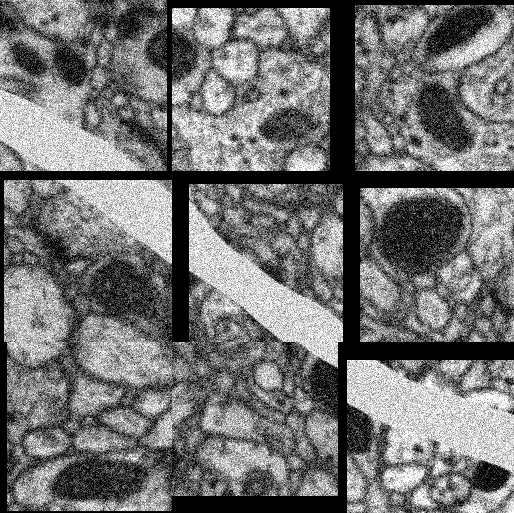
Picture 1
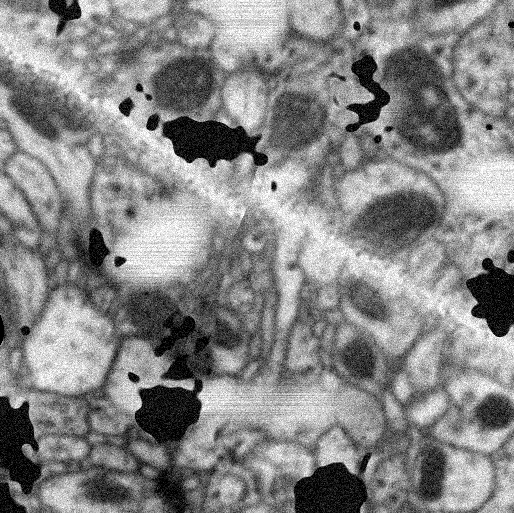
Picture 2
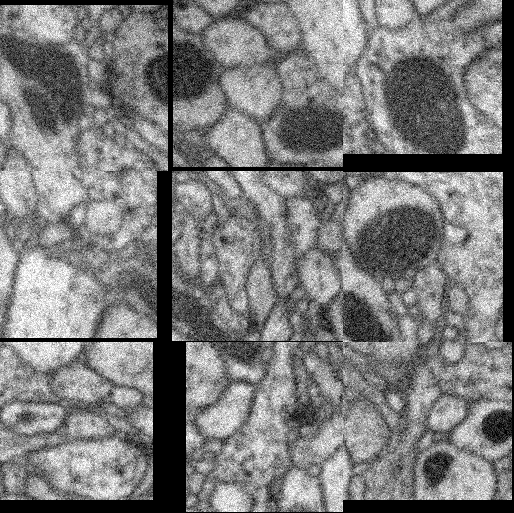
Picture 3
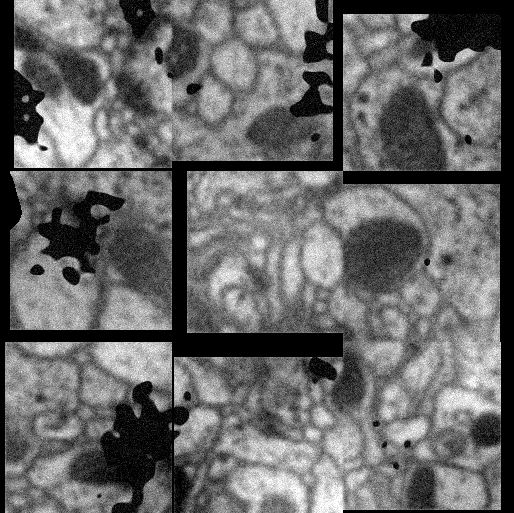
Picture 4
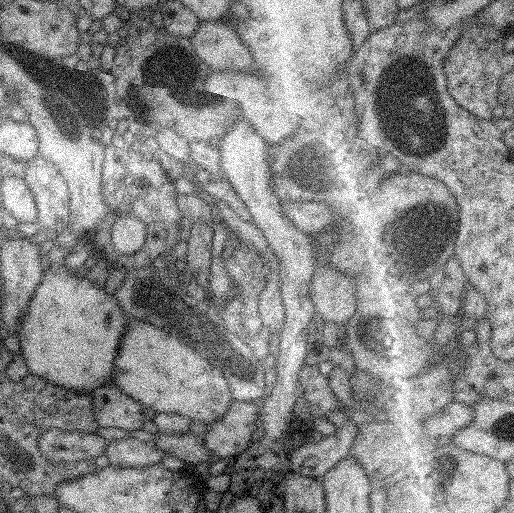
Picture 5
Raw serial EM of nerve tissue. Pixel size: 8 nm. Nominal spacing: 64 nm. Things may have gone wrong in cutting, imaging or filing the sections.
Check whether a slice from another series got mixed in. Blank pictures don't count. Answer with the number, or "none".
none

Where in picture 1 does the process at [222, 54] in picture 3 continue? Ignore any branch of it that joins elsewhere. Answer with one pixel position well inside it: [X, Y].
[214, 24]

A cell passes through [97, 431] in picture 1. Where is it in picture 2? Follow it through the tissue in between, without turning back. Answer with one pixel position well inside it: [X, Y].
[110, 457]

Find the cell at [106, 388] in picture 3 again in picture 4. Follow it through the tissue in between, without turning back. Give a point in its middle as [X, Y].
[96, 390]

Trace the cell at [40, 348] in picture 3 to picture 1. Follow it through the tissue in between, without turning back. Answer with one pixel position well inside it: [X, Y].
[26, 316]

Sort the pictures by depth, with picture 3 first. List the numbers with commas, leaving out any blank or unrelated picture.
3, 5, 2, 4, 1

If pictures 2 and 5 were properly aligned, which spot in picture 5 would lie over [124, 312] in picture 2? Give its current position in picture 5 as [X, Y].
[120, 293]

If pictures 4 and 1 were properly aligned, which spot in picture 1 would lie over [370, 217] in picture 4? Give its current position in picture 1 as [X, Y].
[415, 198]

